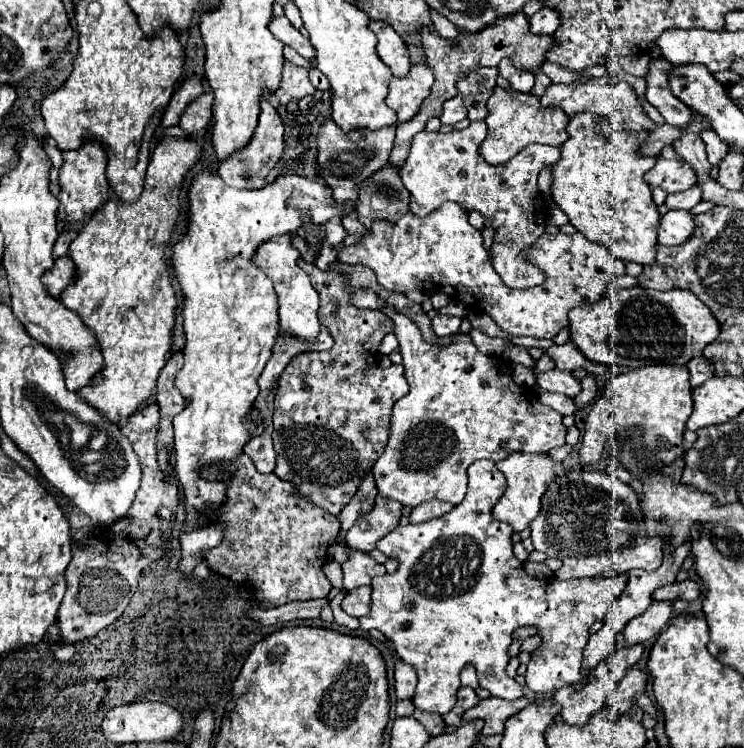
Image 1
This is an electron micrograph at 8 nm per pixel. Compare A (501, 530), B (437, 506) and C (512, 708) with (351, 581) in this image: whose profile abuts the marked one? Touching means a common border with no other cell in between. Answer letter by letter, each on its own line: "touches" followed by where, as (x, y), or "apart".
A: touches (377, 576)
B: apart
C: apart

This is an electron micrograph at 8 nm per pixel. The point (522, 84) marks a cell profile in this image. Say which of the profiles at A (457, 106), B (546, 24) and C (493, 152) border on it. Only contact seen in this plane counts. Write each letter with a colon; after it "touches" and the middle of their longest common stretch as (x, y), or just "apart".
A: apart
B: apart
C: touches (519, 91)

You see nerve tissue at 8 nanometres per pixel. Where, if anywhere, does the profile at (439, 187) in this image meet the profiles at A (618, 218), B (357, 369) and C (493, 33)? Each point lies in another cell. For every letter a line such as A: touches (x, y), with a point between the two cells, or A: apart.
A: touches (560, 156)
B: apart
C: touches (410, 148)

